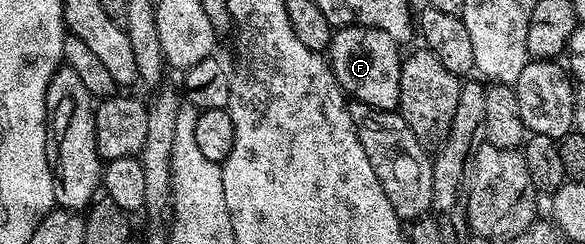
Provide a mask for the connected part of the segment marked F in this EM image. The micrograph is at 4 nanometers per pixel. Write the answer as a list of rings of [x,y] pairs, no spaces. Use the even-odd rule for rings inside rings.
[[[354,25],[341,26],[333,33],[326,51],[336,82],[349,99],[375,110],[395,111],[400,104],[401,47],[379,28]]]

